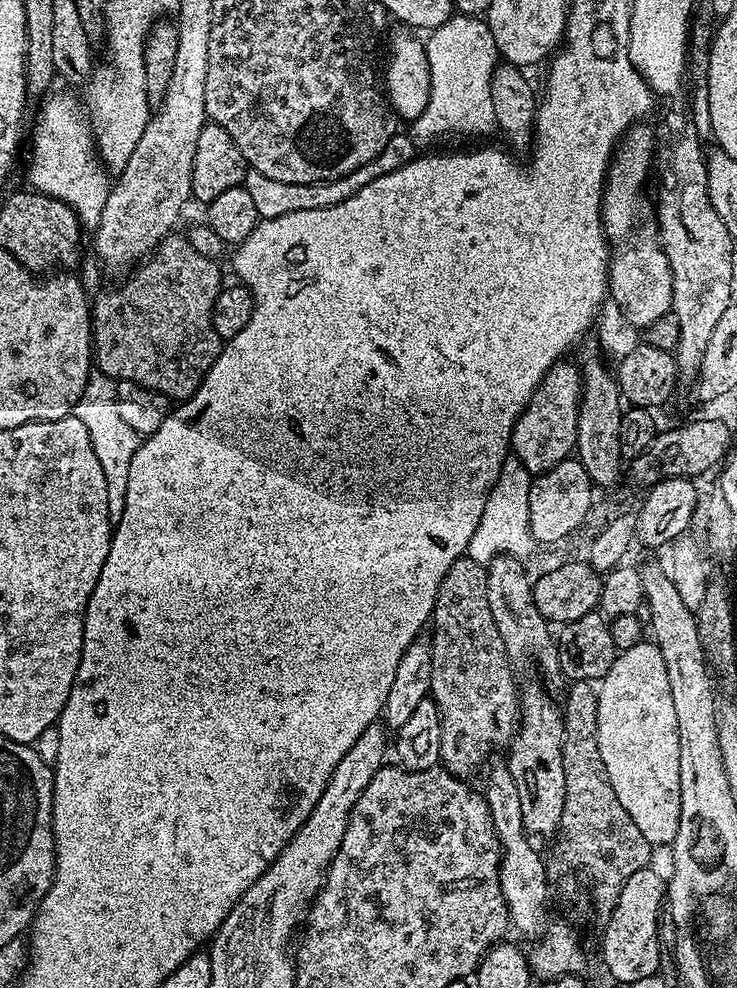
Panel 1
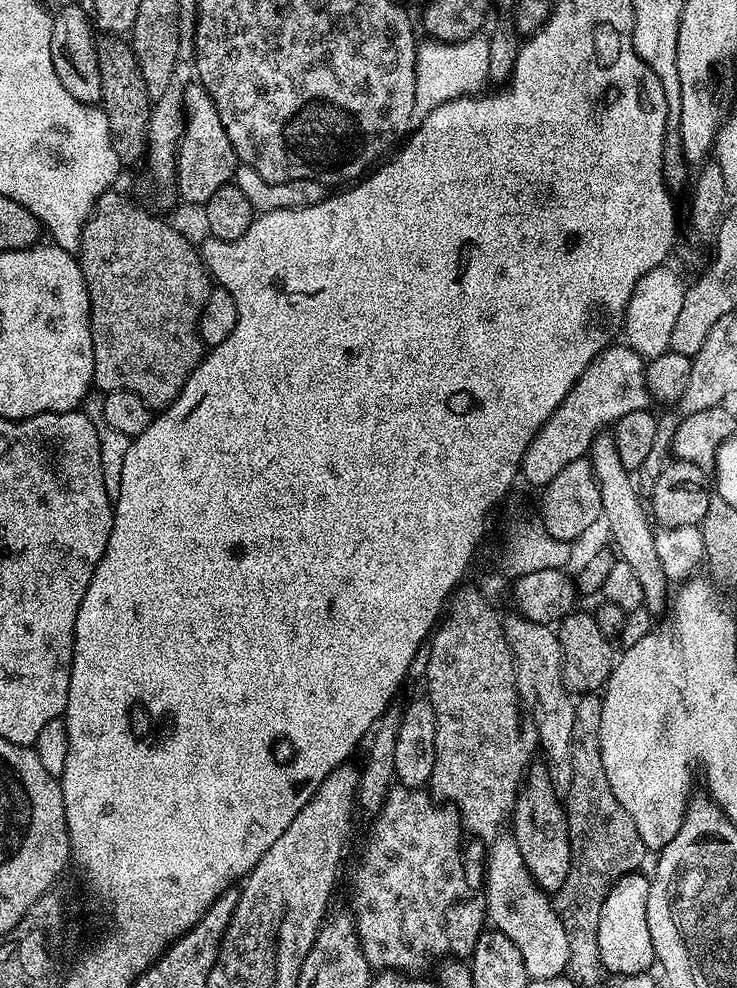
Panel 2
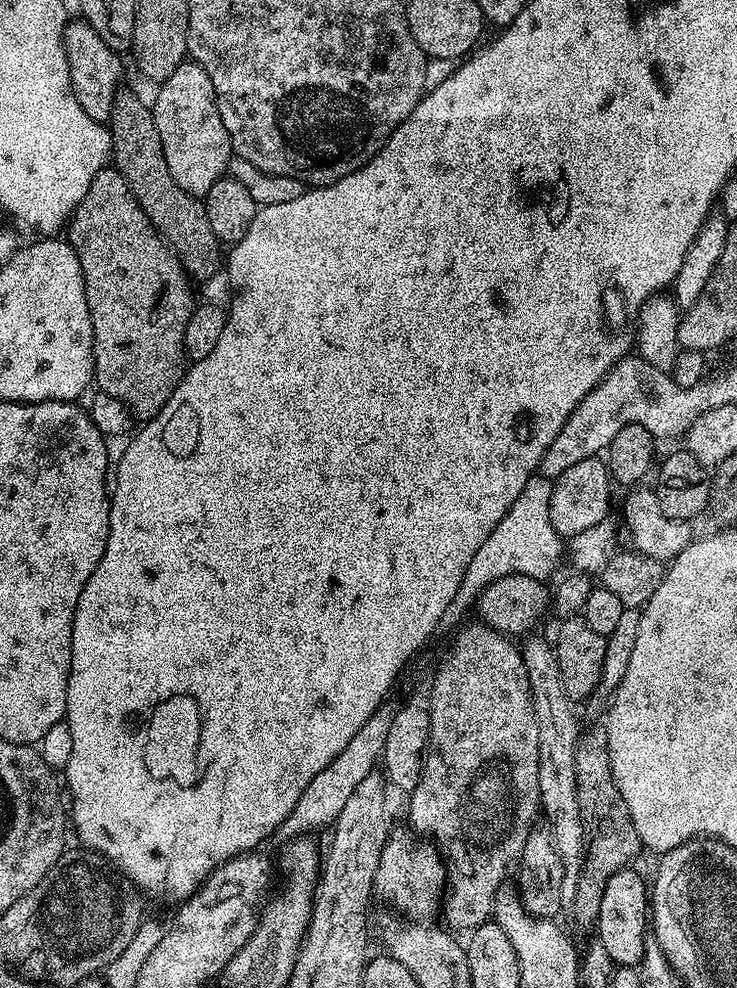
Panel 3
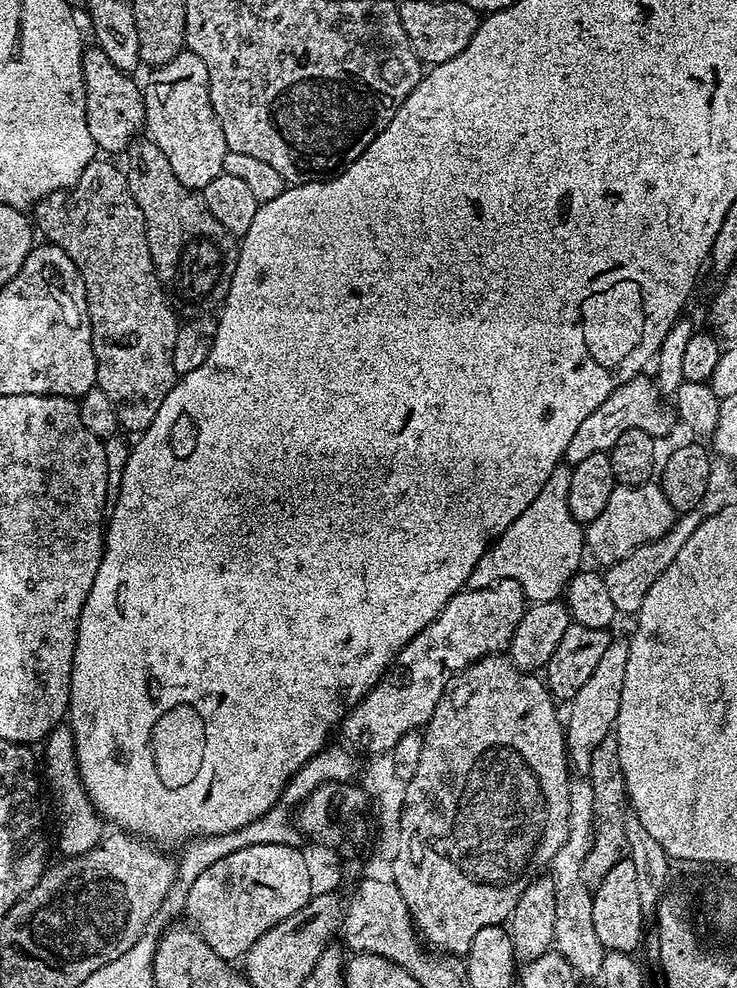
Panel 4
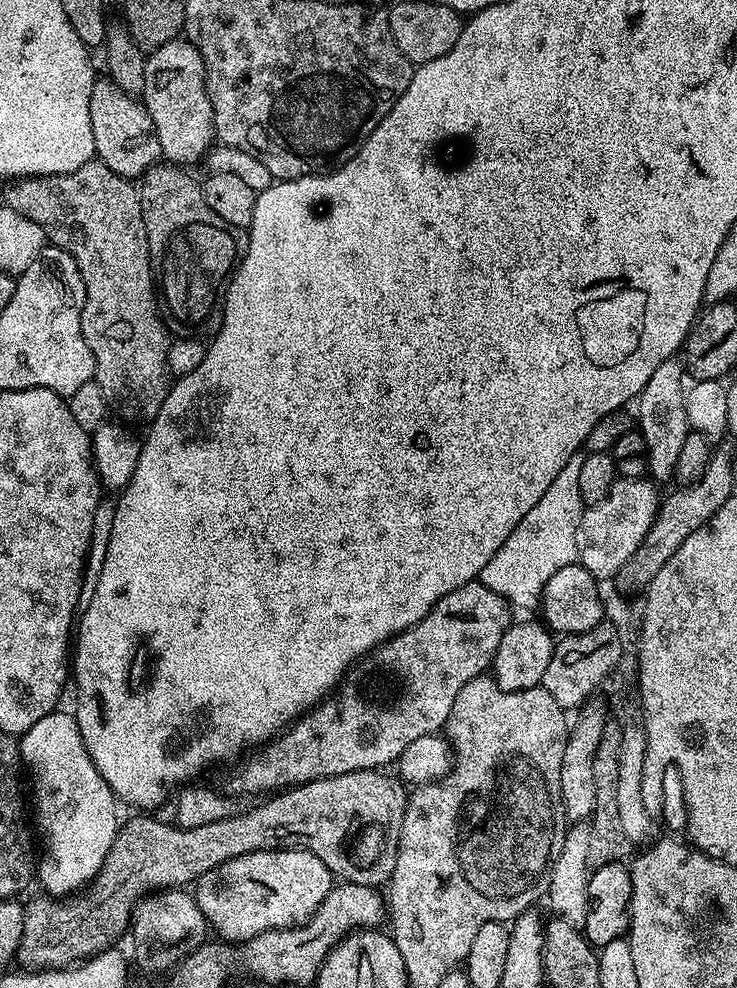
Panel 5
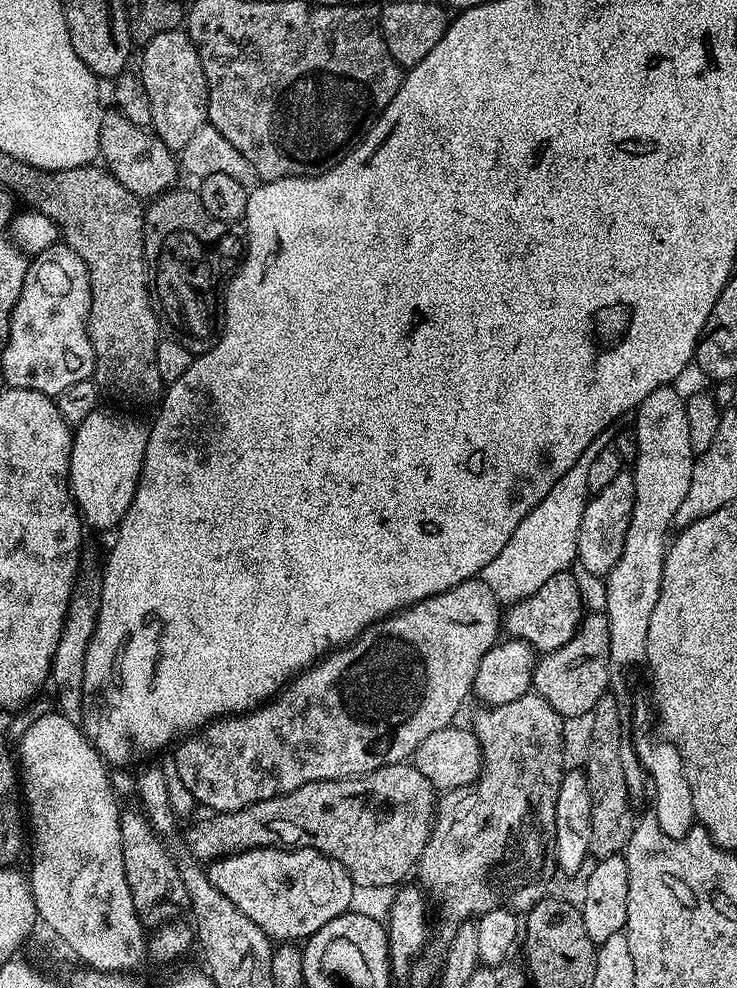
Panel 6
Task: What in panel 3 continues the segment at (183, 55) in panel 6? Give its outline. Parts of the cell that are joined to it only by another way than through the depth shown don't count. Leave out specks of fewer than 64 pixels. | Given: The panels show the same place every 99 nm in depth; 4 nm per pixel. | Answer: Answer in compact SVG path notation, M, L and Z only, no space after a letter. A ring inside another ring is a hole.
M185 62L166 78L156 92L156 101L151 101L154 126L158 126L158 138L162 138L162 154L166 154L166 166L170 170L170 178L186 190L186 194L204 198L212 186L226 176L228 163L233 160L230 134L226 134L226 126L222 126L222 114L218 114L214 82L210 82L210 74L202 70L195 62Z

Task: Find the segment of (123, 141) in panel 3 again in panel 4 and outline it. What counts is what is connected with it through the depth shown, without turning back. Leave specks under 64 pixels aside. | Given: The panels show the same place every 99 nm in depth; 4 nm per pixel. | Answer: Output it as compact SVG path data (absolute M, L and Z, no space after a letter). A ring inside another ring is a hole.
M134 142L128 147L126 175L130 194L142 210L150 258L160 284L177 317L191 318L215 313L228 297L230 282L238 266L240 246L237 237L226 230L207 208L199 191L182 186L170 170L162 150L151 142Z

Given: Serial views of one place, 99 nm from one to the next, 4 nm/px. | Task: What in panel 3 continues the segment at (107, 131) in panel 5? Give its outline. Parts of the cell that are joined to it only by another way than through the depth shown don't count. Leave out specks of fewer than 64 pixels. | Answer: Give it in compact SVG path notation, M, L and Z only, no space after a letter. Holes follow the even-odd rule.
M83 18L73 19L65 24L62 33L62 43L65 46L66 60L69 62L70 82L78 103L90 118L108 122L112 118L112 107L116 101L117 92L121 91L120 60L121 57L102 38L98 38L98 30L90 26Z

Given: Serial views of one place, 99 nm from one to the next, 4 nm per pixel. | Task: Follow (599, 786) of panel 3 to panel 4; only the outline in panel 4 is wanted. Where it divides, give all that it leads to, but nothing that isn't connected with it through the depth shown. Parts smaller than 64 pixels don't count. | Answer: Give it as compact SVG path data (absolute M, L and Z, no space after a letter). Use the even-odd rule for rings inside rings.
M615 735L607 736L598 746L598 750L594 750L586 779L594 790L594 822L592 823L590 854L586 854L586 862L582 862L582 882L586 882L589 889L595 890L602 882L602 878L606 878L607 872L619 860L625 859L630 852L624 825L626 815L624 775L618 762L618 742Z

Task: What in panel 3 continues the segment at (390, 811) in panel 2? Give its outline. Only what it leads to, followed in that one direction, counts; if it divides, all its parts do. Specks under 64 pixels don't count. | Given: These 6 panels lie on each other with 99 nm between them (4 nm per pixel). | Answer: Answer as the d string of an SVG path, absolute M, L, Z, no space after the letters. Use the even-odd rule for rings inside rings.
M393 831L382 850L382 862L378 862L378 874L374 885L377 897L389 900L397 913L420 922L424 916L437 915L446 888L446 865L431 842L417 838L411 831Z

